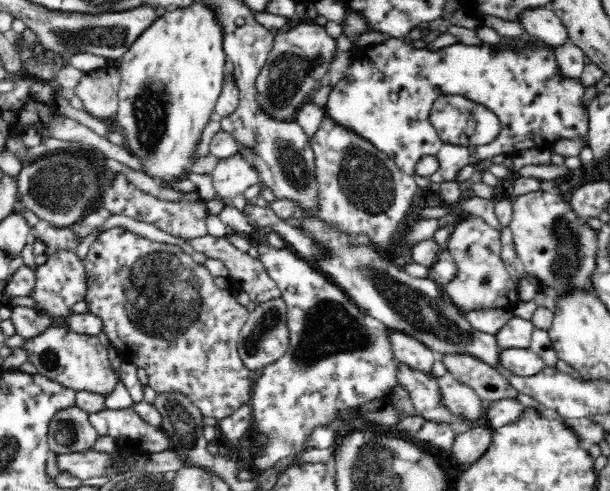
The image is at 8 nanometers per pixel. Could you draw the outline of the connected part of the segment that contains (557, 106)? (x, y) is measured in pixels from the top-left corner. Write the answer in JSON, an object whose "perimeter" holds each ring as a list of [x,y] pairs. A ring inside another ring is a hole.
{"perimeter":[[[388,38],[380,44],[356,49],[344,77],[331,89],[325,111],[336,123],[353,129],[358,135],[371,141],[394,161],[400,171],[412,177],[416,175],[416,163],[426,155],[434,155],[438,159],[439,168],[428,178],[430,182],[442,183],[455,180],[458,172],[466,165],[476,164],[495,155],[515,156],[524,150],[546,150],[563,138],[583,138],[586,145],[588,114],[582,106],[585,88],[580,79],[566,78],[558,72],[554,47],[544,46],[544,49],[537,49],[536,46],[530,46],[530,49],[517,53],[496,49],[486,43],[477,46],[457,41],[450,46],[431,51],[423,42],[414,44],[403,38]],[[445,95],[464,96],[493,111],[501,123],[497,138],[486,145],[475,147],[456,147],[453,143],[442,141],[429,117],[433,103]]]}

